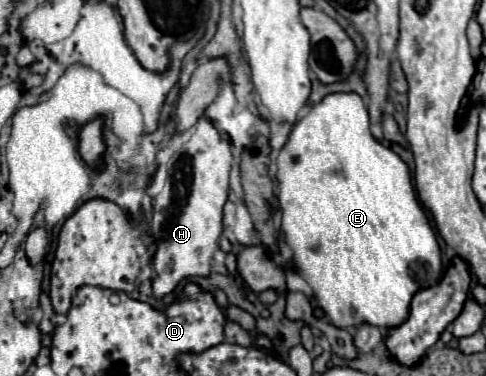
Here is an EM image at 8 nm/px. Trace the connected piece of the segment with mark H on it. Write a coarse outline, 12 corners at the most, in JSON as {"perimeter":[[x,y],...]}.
{"perimeter":[[201,117],[151,217],[153,295],[209,277],[233,153]]}

